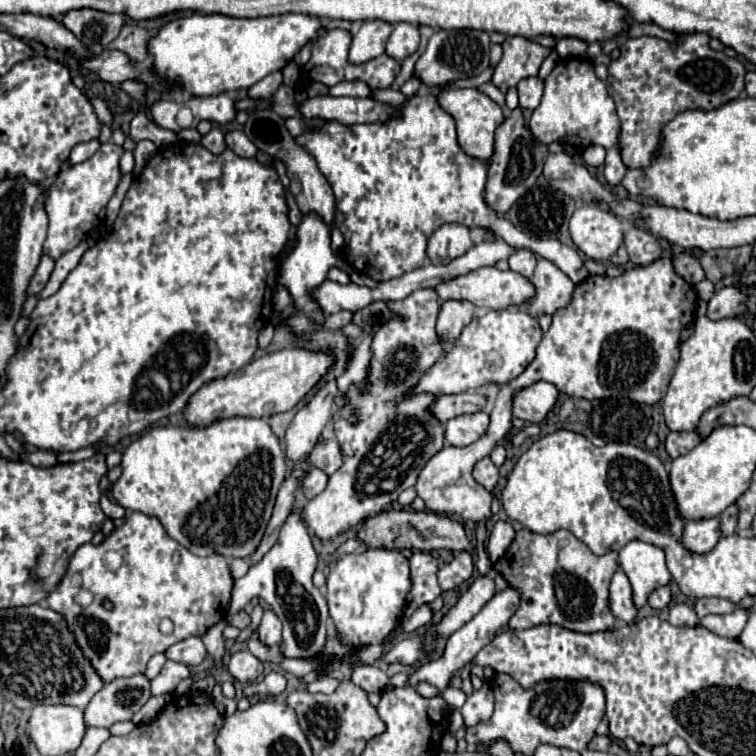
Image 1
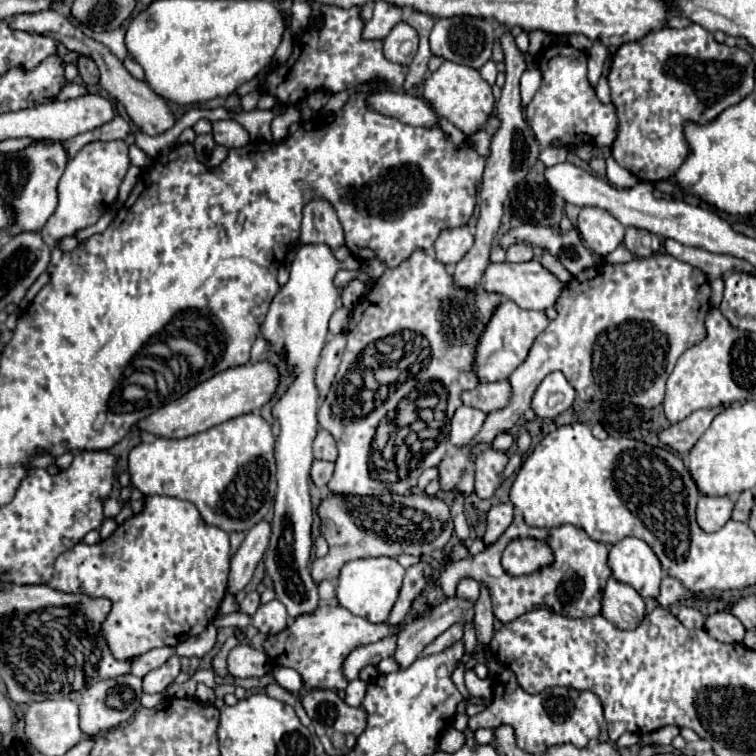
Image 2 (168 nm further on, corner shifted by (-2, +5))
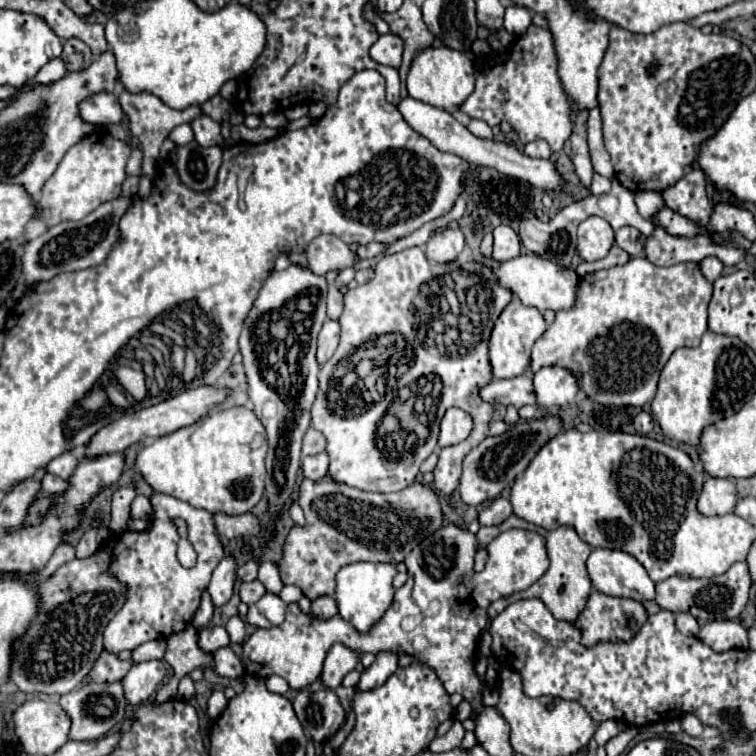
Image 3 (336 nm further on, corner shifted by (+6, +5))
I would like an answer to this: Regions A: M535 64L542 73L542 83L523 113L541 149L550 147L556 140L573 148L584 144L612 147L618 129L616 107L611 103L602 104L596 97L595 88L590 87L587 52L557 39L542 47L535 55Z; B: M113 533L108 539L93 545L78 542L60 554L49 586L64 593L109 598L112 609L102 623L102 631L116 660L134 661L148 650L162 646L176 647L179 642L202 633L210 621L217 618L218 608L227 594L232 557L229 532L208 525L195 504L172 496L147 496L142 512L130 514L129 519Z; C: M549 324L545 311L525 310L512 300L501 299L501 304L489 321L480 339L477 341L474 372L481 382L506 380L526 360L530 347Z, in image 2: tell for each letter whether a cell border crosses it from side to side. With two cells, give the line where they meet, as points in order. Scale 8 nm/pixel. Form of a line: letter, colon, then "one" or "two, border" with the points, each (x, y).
A: one
B: one
C: one

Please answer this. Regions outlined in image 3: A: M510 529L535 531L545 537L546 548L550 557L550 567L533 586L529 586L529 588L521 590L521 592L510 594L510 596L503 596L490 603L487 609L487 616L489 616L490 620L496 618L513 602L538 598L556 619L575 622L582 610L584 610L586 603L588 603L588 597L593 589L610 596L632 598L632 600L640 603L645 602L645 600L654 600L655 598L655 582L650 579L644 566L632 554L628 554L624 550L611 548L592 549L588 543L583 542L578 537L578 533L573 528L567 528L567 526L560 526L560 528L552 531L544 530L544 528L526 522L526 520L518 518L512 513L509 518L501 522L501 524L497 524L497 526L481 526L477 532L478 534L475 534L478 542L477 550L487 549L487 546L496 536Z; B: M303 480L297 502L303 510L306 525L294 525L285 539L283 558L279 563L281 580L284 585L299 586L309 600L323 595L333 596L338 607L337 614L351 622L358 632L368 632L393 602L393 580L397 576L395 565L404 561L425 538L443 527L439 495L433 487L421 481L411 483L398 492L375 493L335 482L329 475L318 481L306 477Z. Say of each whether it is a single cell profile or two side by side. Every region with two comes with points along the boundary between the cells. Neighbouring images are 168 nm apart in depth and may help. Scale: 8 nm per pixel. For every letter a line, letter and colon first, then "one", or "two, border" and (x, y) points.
A: two, border (592, 549), (585, 562), (585, 568), (593, 588)
B: two, border (394, 565), (387, 562), (366, 560), (347, 563), (335, 574), (333, 595)

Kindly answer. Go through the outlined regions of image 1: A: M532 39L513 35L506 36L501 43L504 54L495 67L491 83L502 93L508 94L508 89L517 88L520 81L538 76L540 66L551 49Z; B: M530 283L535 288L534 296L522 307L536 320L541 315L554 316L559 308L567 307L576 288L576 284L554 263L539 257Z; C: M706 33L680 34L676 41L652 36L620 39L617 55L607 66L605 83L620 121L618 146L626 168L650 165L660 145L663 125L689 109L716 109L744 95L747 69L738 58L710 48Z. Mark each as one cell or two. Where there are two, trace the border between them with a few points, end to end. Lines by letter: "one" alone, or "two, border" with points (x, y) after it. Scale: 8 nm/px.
A: one
B: one
C: one

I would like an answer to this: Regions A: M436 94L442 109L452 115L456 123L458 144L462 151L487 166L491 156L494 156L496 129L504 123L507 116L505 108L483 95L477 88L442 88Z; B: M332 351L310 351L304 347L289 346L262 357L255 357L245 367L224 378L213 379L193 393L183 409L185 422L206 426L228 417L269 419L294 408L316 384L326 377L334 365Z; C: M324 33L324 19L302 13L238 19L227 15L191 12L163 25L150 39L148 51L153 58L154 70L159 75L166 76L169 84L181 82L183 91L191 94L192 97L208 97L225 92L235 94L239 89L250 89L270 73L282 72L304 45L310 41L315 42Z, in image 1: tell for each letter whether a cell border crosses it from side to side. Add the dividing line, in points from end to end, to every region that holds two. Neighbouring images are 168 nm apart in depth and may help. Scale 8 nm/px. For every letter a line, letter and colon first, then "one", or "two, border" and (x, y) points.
A: one
B: one
C: one

